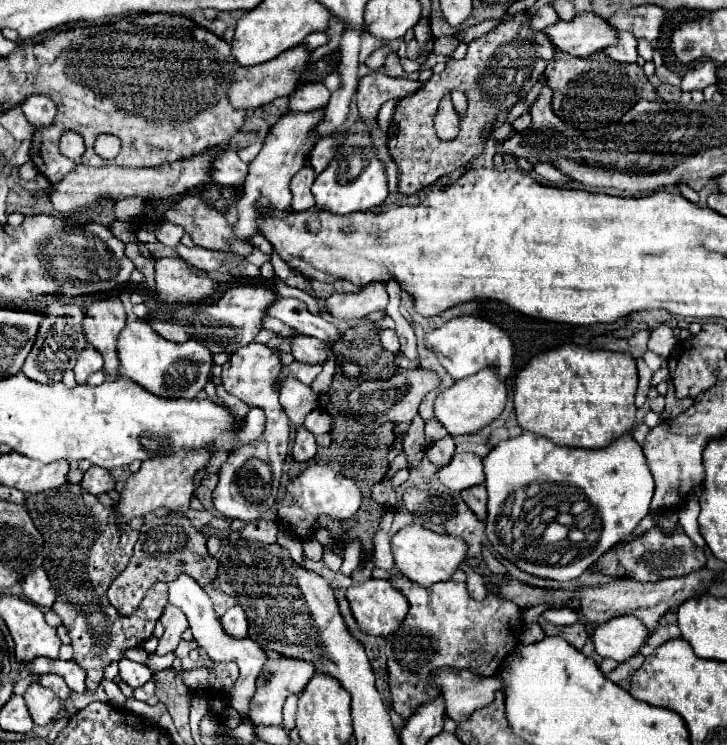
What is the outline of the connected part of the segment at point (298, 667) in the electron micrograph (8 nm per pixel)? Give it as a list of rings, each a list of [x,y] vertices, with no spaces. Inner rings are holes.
[[[280,655],[278,659],[268,659],[256,679],[256,695],[252,697],[252,703],[250,703],[250,719],[258,725],[280,725],[284,701],[290,695],[300,693],[308,685],[314,673],[316,673],[314,665],[304,659],[294,659],[286,655]]]

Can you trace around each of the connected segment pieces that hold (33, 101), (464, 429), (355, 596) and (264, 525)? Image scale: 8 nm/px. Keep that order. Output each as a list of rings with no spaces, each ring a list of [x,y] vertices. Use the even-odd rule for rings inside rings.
[[[30,95],[22,103],[22,111],[34,129],[42,129],[42,127],[50,127],[54,123],[56,103],[52,99],[48,99],[46,95]]]
[[[482,369],[480,373],[456,381],[452,387],[444,389],[434,401],[434,419],[448,431],[448,435],[472,435],[490,425],[500,417],[500,411],[506,405],[506,383],[496,377],[494,369]]]
[[[388,579],[354,583],[346,597],[360,629],[374,637],[390,635],[408,613],[408,599]]]
[[[260,519],[260,521],[248,523],[244,529],[240,529],[240,533],[244,539],[262,541],[262,543],[276,543],[278,525],[272,519]]]

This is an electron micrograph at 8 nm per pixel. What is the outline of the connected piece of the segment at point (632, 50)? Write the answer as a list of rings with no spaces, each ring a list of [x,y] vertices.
[[[618,31],[618,43],[604,47],[604,53],[618,63],[634,63],[638,53],[636,53],[636,37],[628,35],[628,31]]]

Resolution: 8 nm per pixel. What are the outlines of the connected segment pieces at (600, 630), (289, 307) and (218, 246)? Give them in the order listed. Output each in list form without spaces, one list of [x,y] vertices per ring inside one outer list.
[[[632,615],[614,617],[602,625],[596,625],[592,641],[600,657],[610,657],[614,661],[626,661],[636,655],[646,643],[646,627]]]
[[[278,299],[270,309],[270,317],[276,317],[296,329],[302,335],[316,337],[324,343],[338,343],[342,339],[342,333],[336,329],[334,323],[322,319],[320,315],[312,315],[306,305],[298,299]]]
[[[184,197],[170,211],[174,213],[170,223],[184,227],[184,231],[198,247],[214,251],[232,251],[242,257],[248,257],[252,253],[252,245],[236,239],[224,215],[212,209],[200,197]]]

